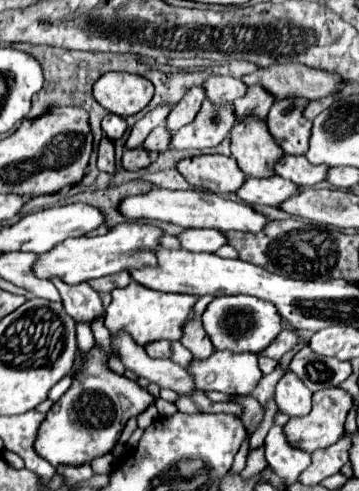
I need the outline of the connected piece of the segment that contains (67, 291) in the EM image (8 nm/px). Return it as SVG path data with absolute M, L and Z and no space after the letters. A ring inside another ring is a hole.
M54 279L52 281L56 289L62 295L64 311L74 319L74 321L92 321L98 315L104 313L100 293L90 289L88 283L78 283L78 285L66 285L64 281Z

